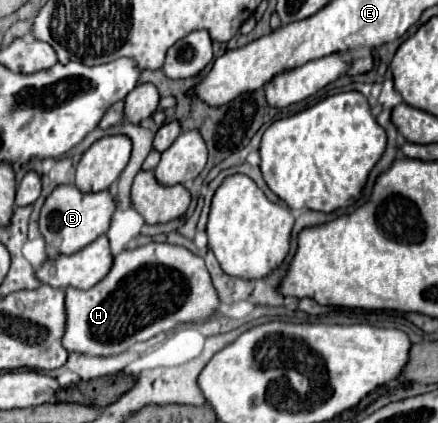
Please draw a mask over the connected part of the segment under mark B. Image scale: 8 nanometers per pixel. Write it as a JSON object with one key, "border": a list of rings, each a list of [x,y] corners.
{"border":[[[58,185],[54,191],[46,197],[46,203],[40,213],[40,231],[46,239],[46,253],[50,259],[58,257],[60,253],[70,255],[92,243],[96,237],[104,235],[110,227],[112,213],[116,211],[116,201],[110,193],[98,191],[98,193],[82,193],[76,185]]]}

